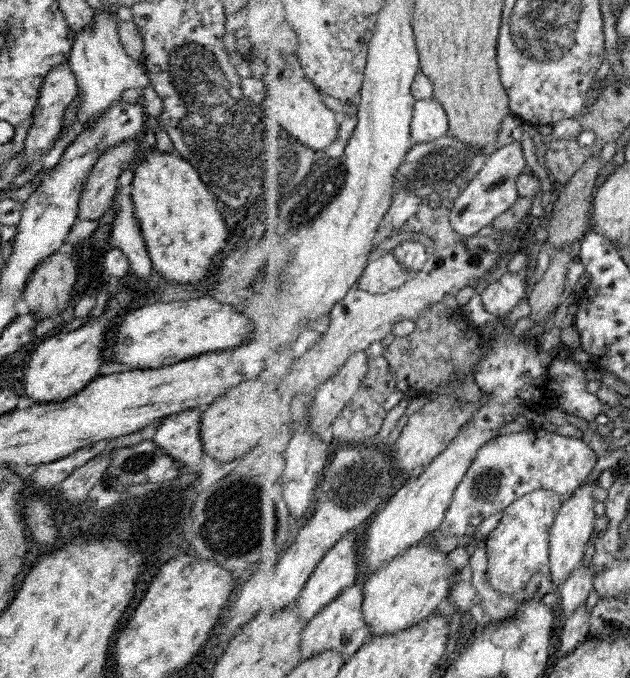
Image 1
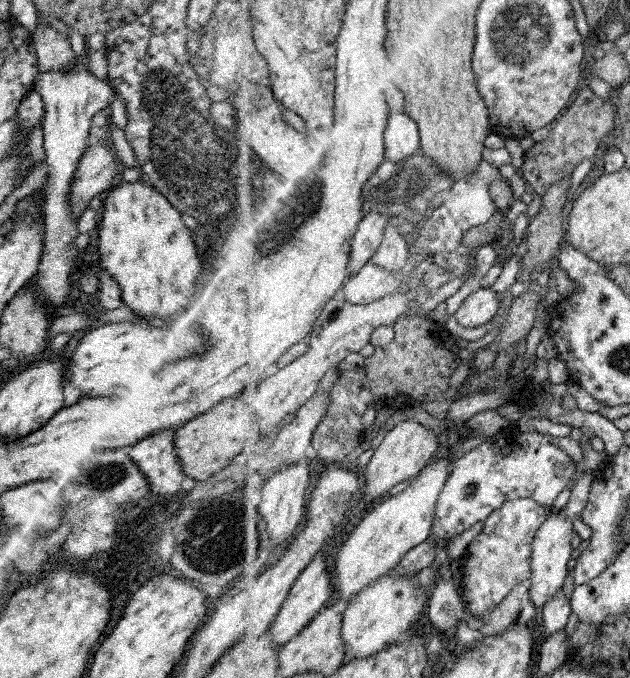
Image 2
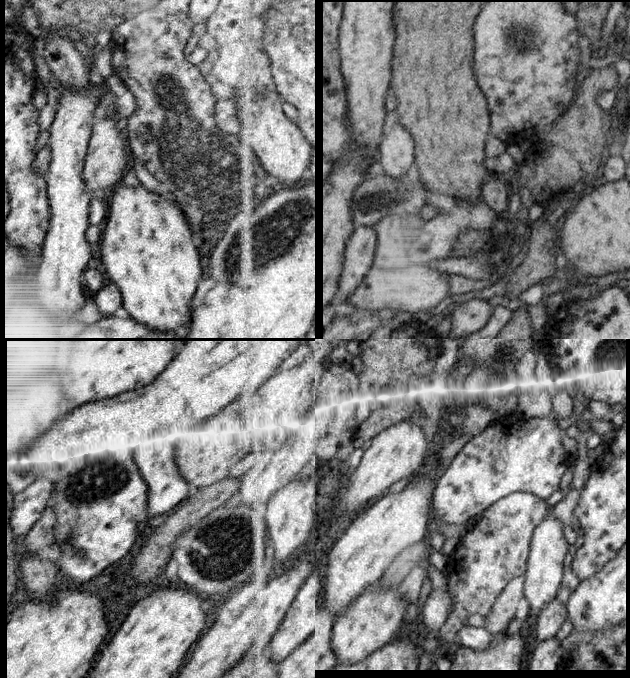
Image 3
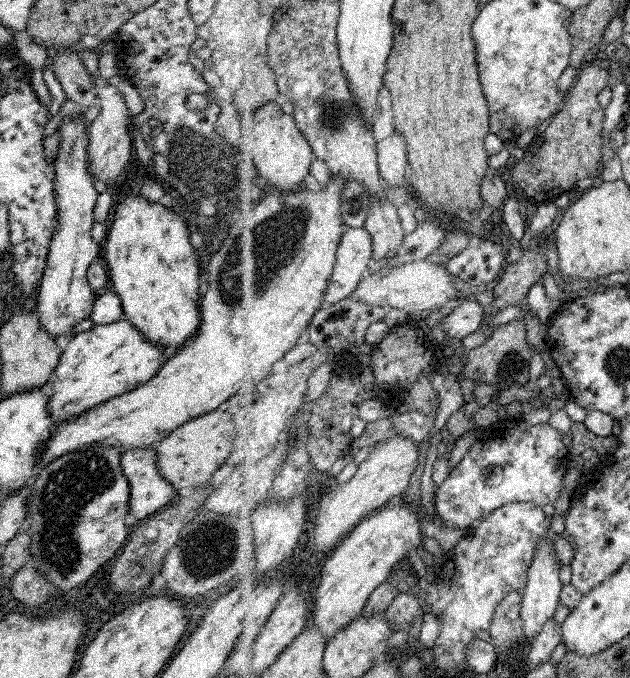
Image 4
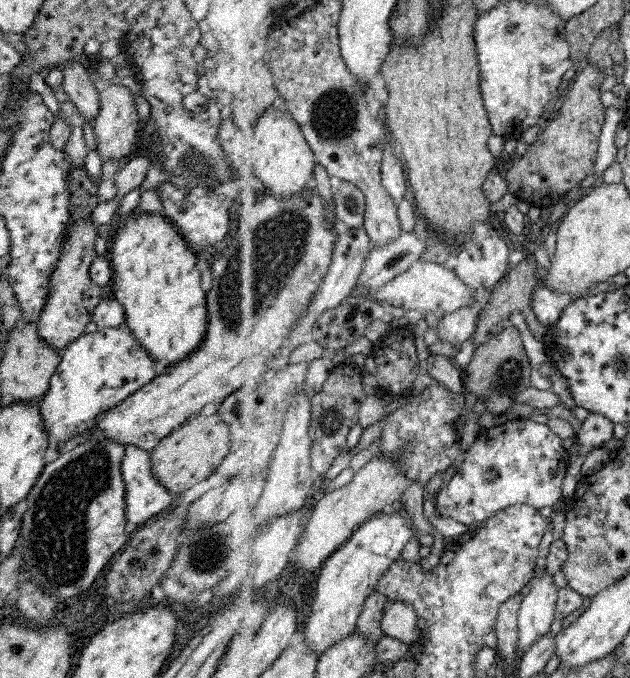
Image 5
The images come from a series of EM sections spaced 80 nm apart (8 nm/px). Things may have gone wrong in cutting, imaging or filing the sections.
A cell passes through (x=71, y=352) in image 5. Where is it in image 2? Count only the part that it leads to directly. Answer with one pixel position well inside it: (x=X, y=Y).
(x=110, y=359)

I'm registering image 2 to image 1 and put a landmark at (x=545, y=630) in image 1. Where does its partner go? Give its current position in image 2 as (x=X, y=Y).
(x=528, y=640)

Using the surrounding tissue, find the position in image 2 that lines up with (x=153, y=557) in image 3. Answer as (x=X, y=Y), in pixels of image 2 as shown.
(x=145, y=552)

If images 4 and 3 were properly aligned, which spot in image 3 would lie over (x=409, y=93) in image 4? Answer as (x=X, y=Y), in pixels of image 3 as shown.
(x=412, y=95)

